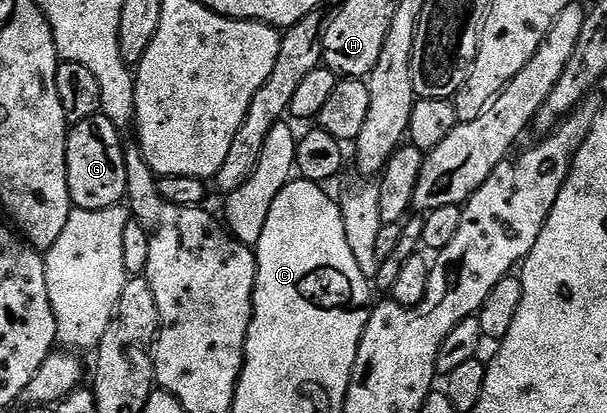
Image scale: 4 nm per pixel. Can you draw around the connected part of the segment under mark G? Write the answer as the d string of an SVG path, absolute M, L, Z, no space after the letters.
M99 112L90 116L82 122L72 123L69 139L65 147L67 148L67 184L69 185L70 203L78 210L102 210L118 205L126 197L127 188L127 168L125 167L125 146L123 145L122 131L107 120Z

